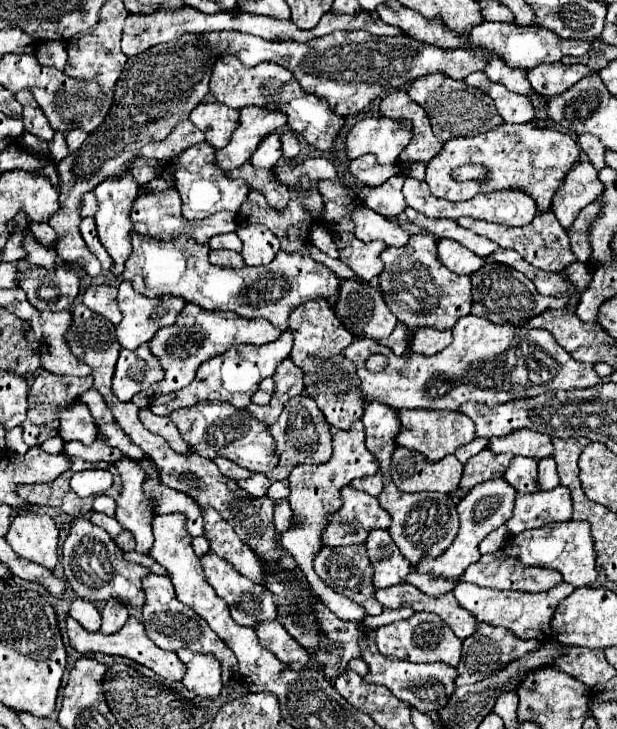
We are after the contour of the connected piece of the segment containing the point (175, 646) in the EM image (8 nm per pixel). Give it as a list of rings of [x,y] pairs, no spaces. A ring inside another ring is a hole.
[[[147,574],[143,578],[143,590],[145,590],[145,608],[143,608],[143,626],[147,636],[159,644],[163,650],[169,652],[177,652],[181,648],[187,650],[197,650],[201,654],[215,654],[215,658],[221,662],[223,668],[223,686],[231,688],[241,680],[239,674],[239,664],[235,654],[229,650],[229,646],[225,646],[219,636],[207,626],[207,622],[199,616],[195,616],[195,612],[189,606],[183,606],[183,602],[177,600],[173,584],[167,576],[155,576],[155,574]]]

